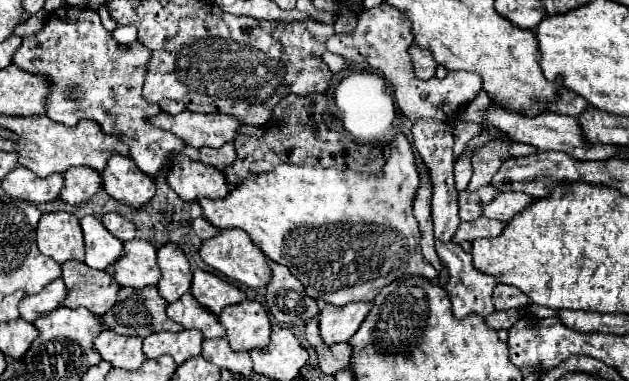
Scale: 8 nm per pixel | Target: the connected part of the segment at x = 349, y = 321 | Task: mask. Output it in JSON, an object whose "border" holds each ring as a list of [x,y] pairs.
{"border":[[[370,301],[366,303],[348,303],[348,305],[330,305],[326,303],[320,311],[320,337],[326,345],[348,341],[358,327],[362,325],[364,317],[370,311]]]}

